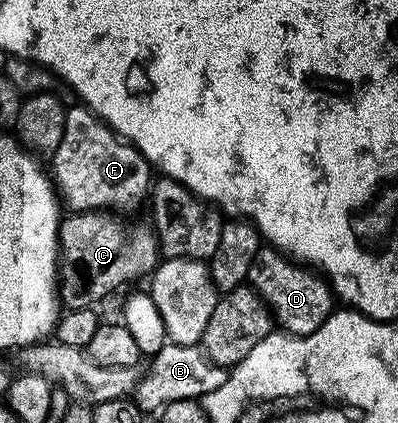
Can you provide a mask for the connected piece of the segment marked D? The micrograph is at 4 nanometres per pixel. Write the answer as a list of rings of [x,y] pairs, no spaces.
[[[266,243],[256,251],[248,266],[246,284],[256,290],[270,308],[274,324],[292,337],[312,335],[336,312],[336,298],[329,280],[323,274],[291,259],[287,254]]]

